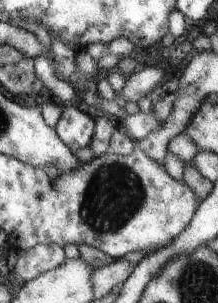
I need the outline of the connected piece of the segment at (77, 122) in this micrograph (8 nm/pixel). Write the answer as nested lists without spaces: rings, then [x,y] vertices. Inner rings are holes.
[[[75,106],[64,107],[59,123],[55,126],[55,133],[59,139],[69,148],[76,152],[89,144],[94,134],[95,118],[85,114],[83,110]]]

